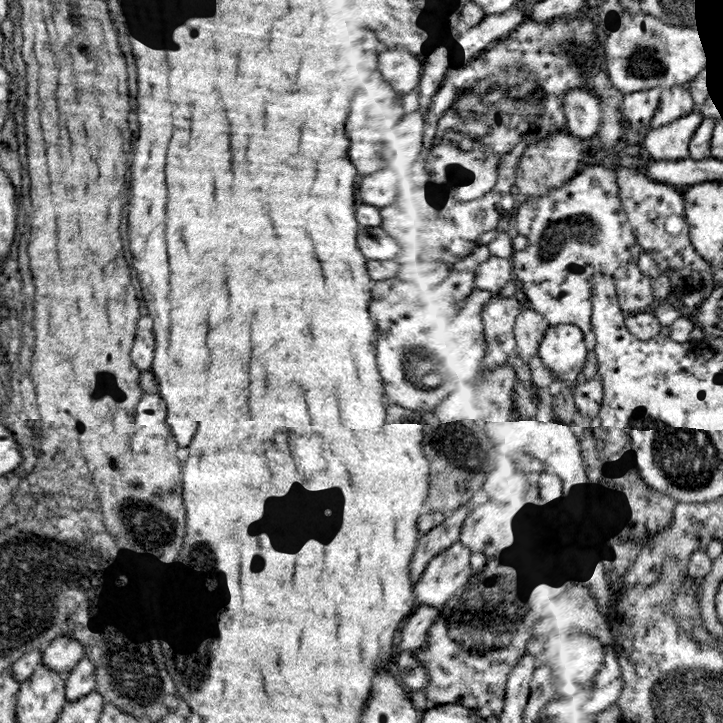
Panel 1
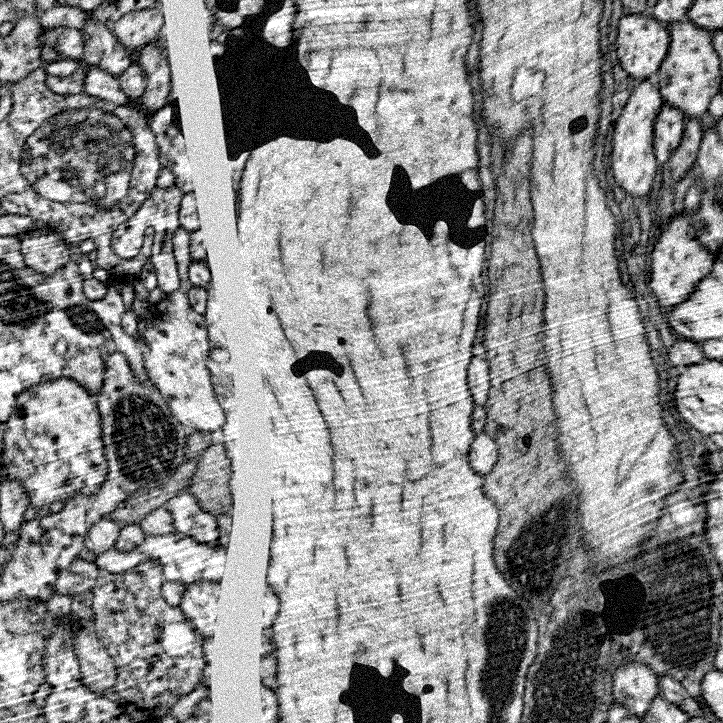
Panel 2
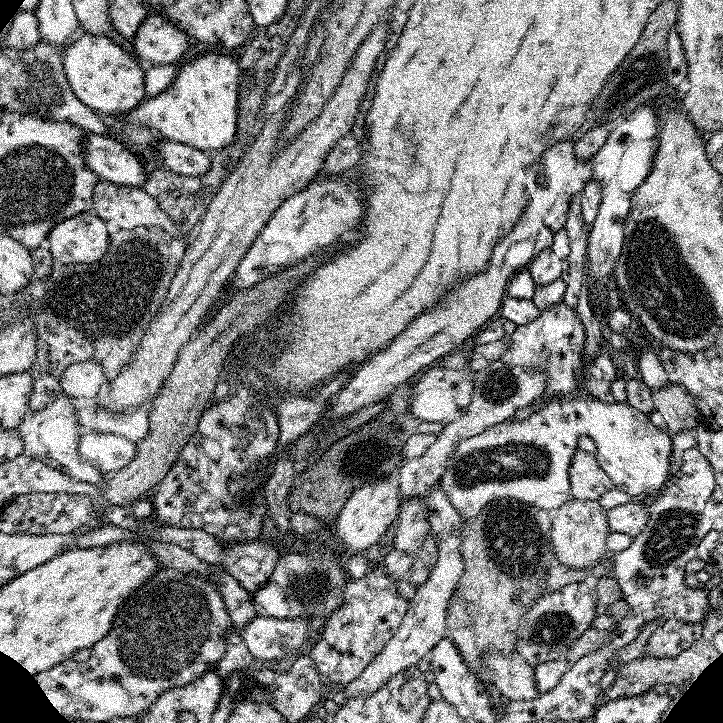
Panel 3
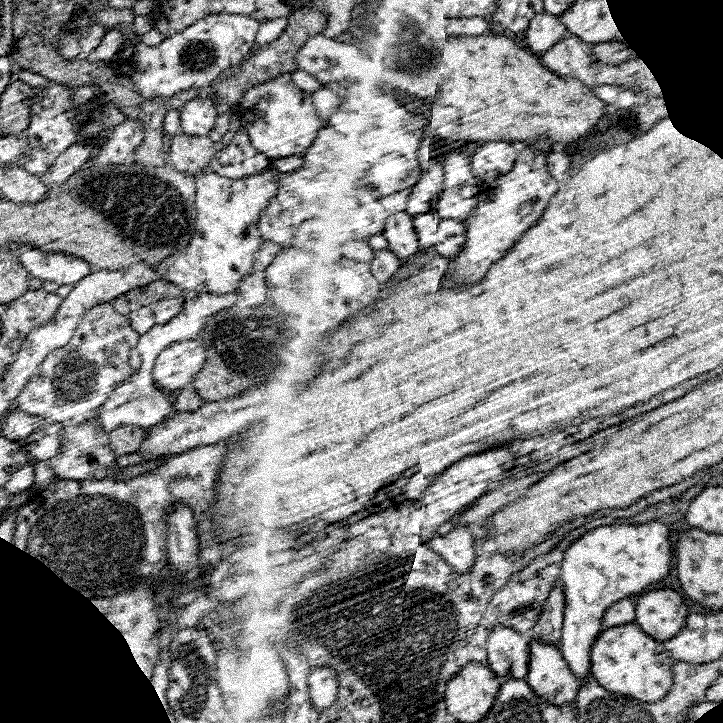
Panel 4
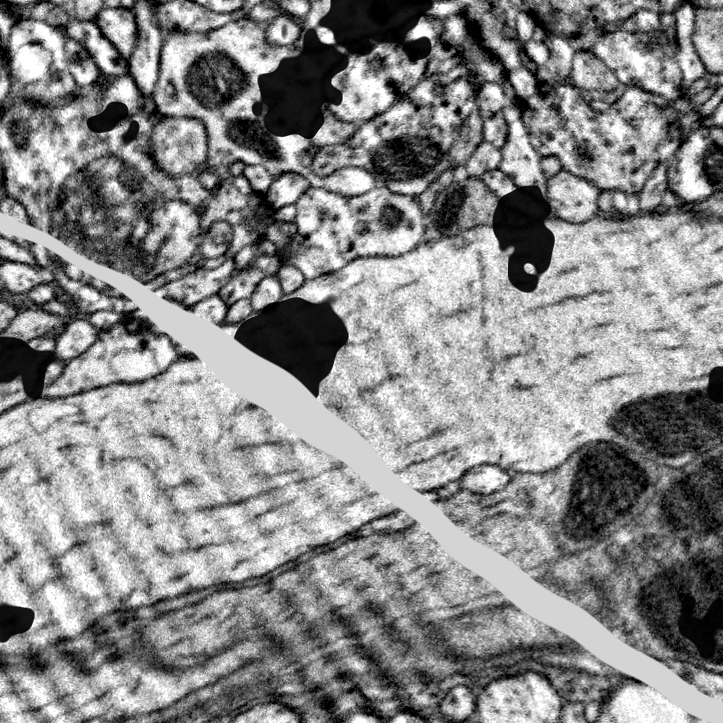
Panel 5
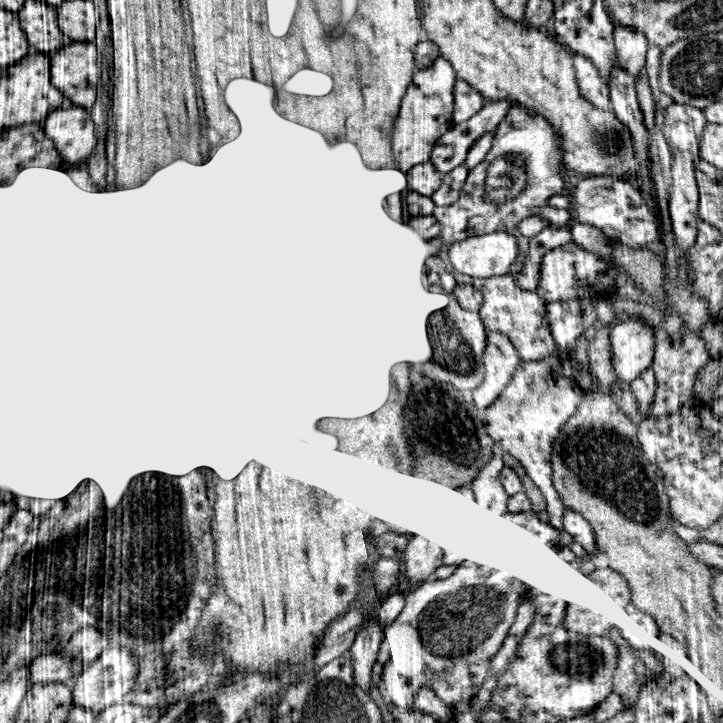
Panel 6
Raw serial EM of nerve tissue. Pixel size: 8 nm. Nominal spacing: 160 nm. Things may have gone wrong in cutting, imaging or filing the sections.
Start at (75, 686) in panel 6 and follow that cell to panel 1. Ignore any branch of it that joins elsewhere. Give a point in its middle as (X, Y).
(80, 682)

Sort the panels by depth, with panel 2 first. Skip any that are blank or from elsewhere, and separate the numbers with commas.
2, 5, 1, 6, 4, 3

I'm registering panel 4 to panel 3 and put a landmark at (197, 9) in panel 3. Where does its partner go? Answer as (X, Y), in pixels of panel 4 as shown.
(699, 568)

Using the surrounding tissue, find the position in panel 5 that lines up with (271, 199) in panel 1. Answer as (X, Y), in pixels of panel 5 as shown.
(211, 438)

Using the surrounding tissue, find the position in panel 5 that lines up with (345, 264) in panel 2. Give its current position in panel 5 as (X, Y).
(263, 449)

